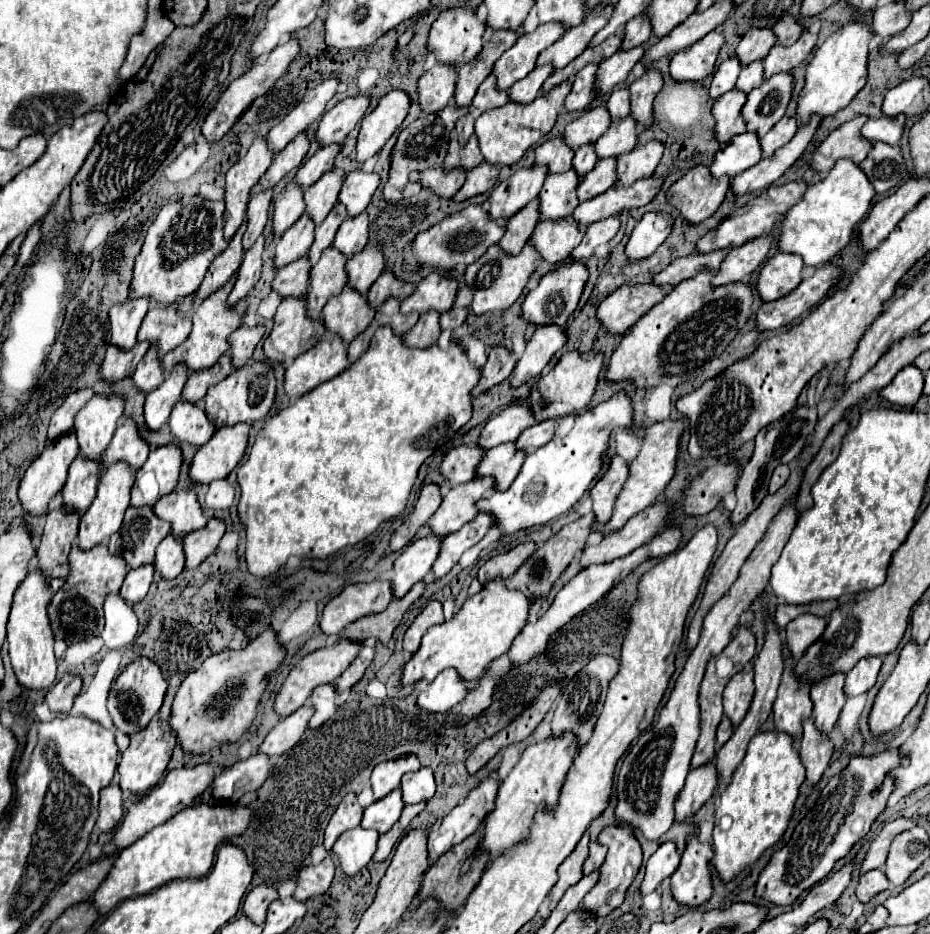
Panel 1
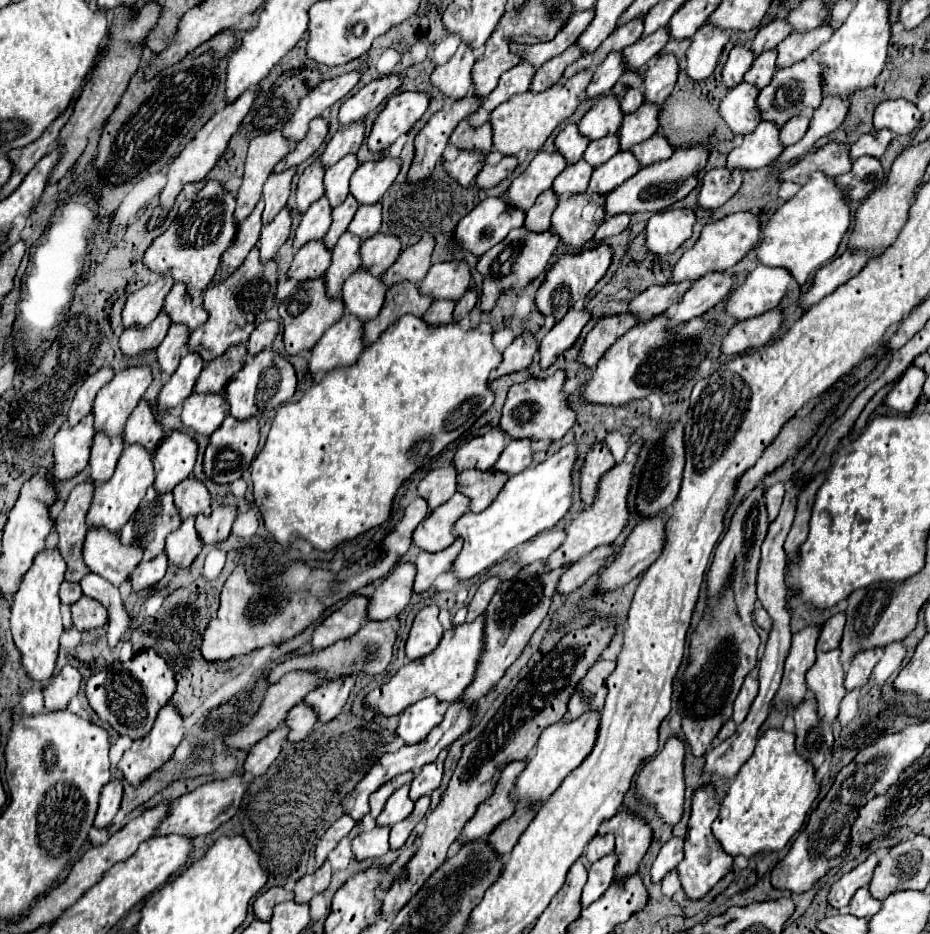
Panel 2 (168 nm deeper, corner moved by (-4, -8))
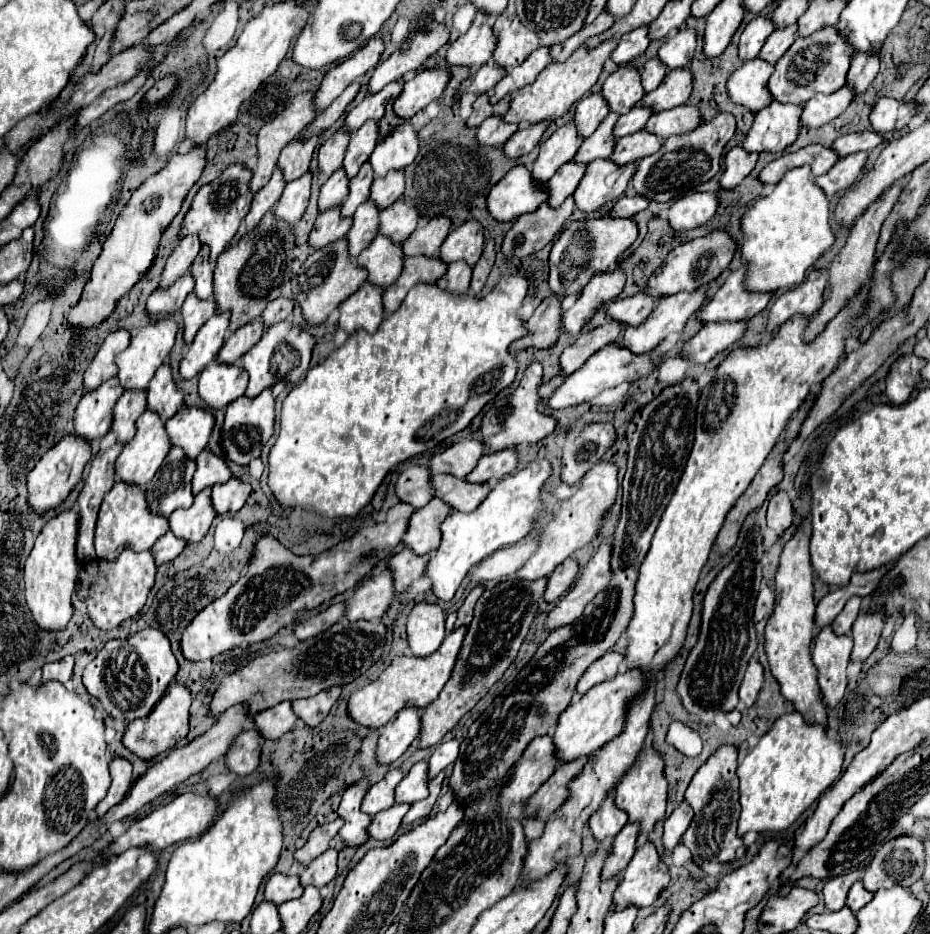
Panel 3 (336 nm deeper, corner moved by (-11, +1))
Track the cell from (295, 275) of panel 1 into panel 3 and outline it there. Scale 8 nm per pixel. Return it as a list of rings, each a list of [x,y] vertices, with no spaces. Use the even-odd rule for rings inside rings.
[[[340,207],[318,213],[316,225],[314,225],[312,233],[310,233],[310,245],[314,249],[326,247],[328,243],[344,237],[350,231],[350,223],[352,223],[352,217],[350,219],[342,217]]]

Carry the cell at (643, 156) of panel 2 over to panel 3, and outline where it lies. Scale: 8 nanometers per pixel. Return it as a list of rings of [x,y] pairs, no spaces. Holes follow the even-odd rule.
[[[678,105],[654,113],[646,123],[646,131],[656,133],[660,139],[666,139],[670,135],[688,133],[696,129],[700,123],[702,123],[702,115],[696,105]]]

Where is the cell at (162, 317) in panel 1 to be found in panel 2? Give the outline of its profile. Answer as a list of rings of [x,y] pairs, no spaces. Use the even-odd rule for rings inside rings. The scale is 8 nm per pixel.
[[[173,284],[171,292],[165,296],[163,312],[171,318],[171,324],[185,324],[189,332],[193,332],[207,320],[203,306],[191,306],[191,296],[187,294],[183,284]]]

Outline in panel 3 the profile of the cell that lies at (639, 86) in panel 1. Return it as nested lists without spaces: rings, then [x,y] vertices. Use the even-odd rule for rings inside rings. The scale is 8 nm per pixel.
[[[686,27],[666,39],[666,43],[658,51],[658,57],[662,63],[666,63],[668,69],[688,67],[694,49],[696,49],[696,29]]]

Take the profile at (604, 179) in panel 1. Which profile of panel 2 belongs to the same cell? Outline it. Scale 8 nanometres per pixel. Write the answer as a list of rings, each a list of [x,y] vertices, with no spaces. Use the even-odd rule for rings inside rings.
[[[627,150],[627,152],[617,152],[609,162],[605,162],[603,166],[595,168],[591,180],[589,180],[589,188],[587,194],[599,194],[599,196],[607,196],[615,186],[621,186],[629,176],[639,172],[639,162],[635,160],[635,156]]]

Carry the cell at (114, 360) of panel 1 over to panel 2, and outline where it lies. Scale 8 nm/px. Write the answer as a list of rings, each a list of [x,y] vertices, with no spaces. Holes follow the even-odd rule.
[[[161,314],[145,330],[127,328],[119,338],[119,348],[121,348],[123,356],[133,358],[133,356],[141,356],[147,350],[155,350],[163,342],[169,326],[171,326],[169,318],[165,314]]]

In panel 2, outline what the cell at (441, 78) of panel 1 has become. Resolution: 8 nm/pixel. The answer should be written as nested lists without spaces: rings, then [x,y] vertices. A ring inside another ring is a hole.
[[[461,44],[451,60],[443,66],[437,66],[431,74],[431,84],[439,88],[443,98],[455,102],[469,94],[471,90],[471,68],[475,64],[475,52]]]

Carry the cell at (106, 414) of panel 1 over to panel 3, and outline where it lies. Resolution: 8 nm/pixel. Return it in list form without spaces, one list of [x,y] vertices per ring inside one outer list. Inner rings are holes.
[[[162,317],[162,319],[154,319],[150,321],[146,327],[142,327],[130,341],[130,345],[126,347],[126,351],[122,351],[116,359],[120,371],[118,371],[118,379],[120,385],[126,389],[146,389],[150,379],[154,377],[156,369],[164,363],[164,359],[168,357],[174,339],[176,339],[176,331],[178,331],[178,323],[170,317]]]

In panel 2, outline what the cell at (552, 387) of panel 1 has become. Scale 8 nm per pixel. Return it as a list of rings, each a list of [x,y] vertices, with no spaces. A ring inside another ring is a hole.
[[[557,370],[553,376],[549,376],[545,380],[527,380],[523,384],[511,386],[507,402],[503,406],[501,428],[511,438],[531,438],[531,440],[563,438],[577,420],[575,410],[569,406],[569,396],[563,390],[565,380],[567,380],[567,372]]]

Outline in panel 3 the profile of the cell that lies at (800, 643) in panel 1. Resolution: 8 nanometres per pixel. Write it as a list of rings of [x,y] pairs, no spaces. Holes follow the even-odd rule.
[[[850,597],[840,615],[832,621],[832,629],[836,635],[848,635],[860,611],[860,597]]]

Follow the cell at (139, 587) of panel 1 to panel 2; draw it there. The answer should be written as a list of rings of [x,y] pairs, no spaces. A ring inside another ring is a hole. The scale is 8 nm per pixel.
[[[165,554],[153,558],[153,560],[141,560],[141,564],[129,576],[129,582],[135,592],[151,590],[165,576],[165,570],[167,570],[167,556]]]

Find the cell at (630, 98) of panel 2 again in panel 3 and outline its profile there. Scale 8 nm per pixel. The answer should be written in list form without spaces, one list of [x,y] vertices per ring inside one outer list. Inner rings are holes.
[[[658,57],[646,61],[646,65],[642,67],[642,87],[644,87],[644,91],[646,93],[654,91],[662,83],[666,73],[668,73],[668,69],[662,67],[662,61]]]

